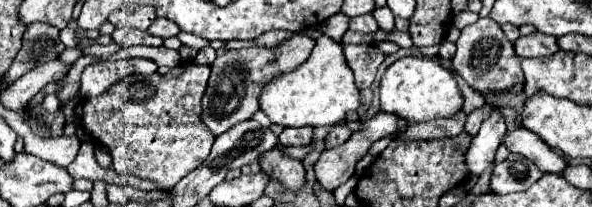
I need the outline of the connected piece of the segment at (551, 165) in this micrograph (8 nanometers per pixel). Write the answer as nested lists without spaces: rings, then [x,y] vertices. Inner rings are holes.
[[[519,127],[519,129],[511,131],[511,133],[507,133],[503,143],[509,147],[509,151],[521,153],[523,157],[527,157],[535,165],[539,165],[539,169],[543,169],[545,173],[563,173],[565,167],[569,165],[561,155],[553,153],[549,149],[549,145],[545,141],[541,141],[529,129]]]

